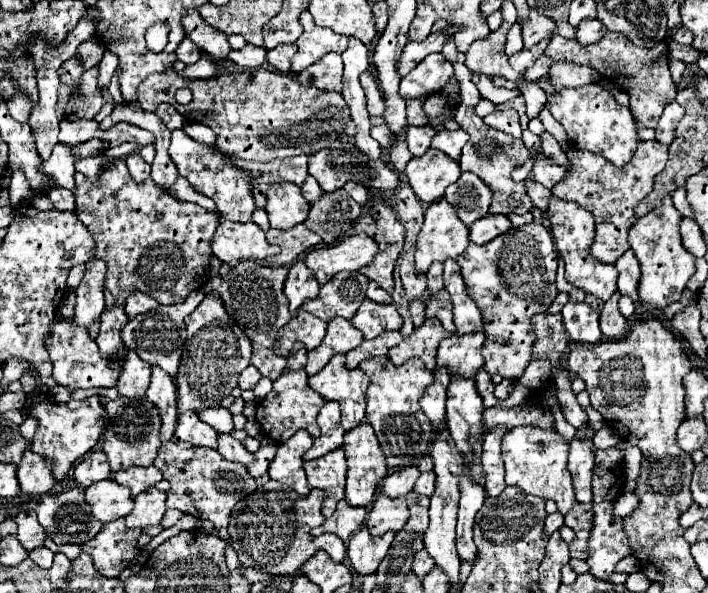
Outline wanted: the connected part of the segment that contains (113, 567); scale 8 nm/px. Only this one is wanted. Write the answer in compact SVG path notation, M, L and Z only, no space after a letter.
M117 519L113 523L107 523L101 533L93 541L89 541L81 551L89 553L93 557L95 569L103 577L119 577L123 569L127 569L133 561L133 557L141 551L137 547L141 531L129 529L125 525L125 519Z

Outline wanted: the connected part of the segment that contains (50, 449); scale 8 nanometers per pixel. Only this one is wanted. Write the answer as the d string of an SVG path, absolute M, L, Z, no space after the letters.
M43 395L41 401L33 403L29 407L29 413L37 419L37 431L31 443L31 451L37 455L43 455L53 465L53 477L55 481L63 481L69 475L69 469L87 453L91 451L99 437L103 435L105 427L105 407L99 397L87 397L87 399L69 399L67 403L57 403L49 395Z

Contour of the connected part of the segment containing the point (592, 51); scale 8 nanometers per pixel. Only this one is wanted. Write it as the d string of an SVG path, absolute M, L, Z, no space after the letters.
M607 33L601 41L589 45L589 47L581 47L575 39L565 39L565 37L555 35L545 53L553 61L583 63L583 65L591 65L593 69L597 69L605 79L609 79L611 83L615 83L629 95L629 101L631 101L629 107L631 107L633 117L651 129L657 127L663 109L677 95L677 89L673 87L671 73L669 73L669 51L667 51L665 43L657 43L657 47L653 51L645 51L641 47L633 47L633 43L629 43L629 39L625 39L625 35Z

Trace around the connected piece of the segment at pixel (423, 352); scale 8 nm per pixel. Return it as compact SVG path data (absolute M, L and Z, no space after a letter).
M425 319L421 327L417 327L409 337L405 337L397 347L389 349L389 359L395 365L405 363L411 357L419 357L425 361L427 369L433 371L437 367L437 347L439 341L449 333L443 329L439 319Z

